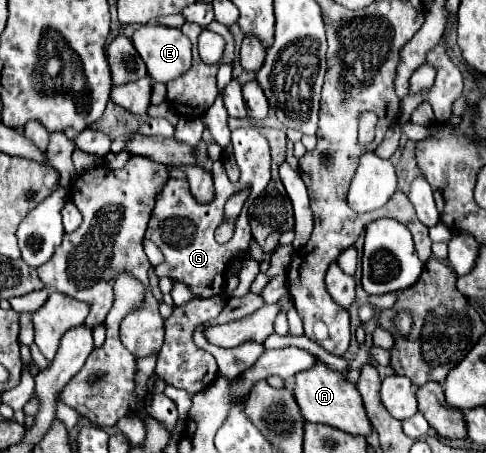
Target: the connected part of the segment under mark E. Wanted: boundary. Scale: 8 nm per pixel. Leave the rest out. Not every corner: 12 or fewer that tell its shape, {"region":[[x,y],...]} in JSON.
{"region":[[147,23],[133,35],[155,81],[191,69],[191,43],[179,29]]}

